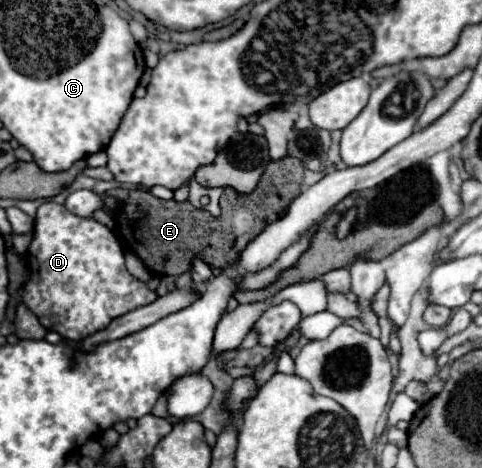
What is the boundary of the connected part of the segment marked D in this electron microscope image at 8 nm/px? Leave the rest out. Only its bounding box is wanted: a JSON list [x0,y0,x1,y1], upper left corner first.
[23,202,157,342]

